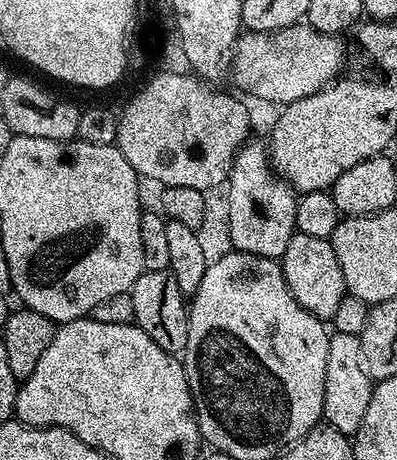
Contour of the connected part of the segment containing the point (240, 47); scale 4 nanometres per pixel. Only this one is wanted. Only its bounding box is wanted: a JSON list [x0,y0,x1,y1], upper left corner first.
[230,23,344,107]

